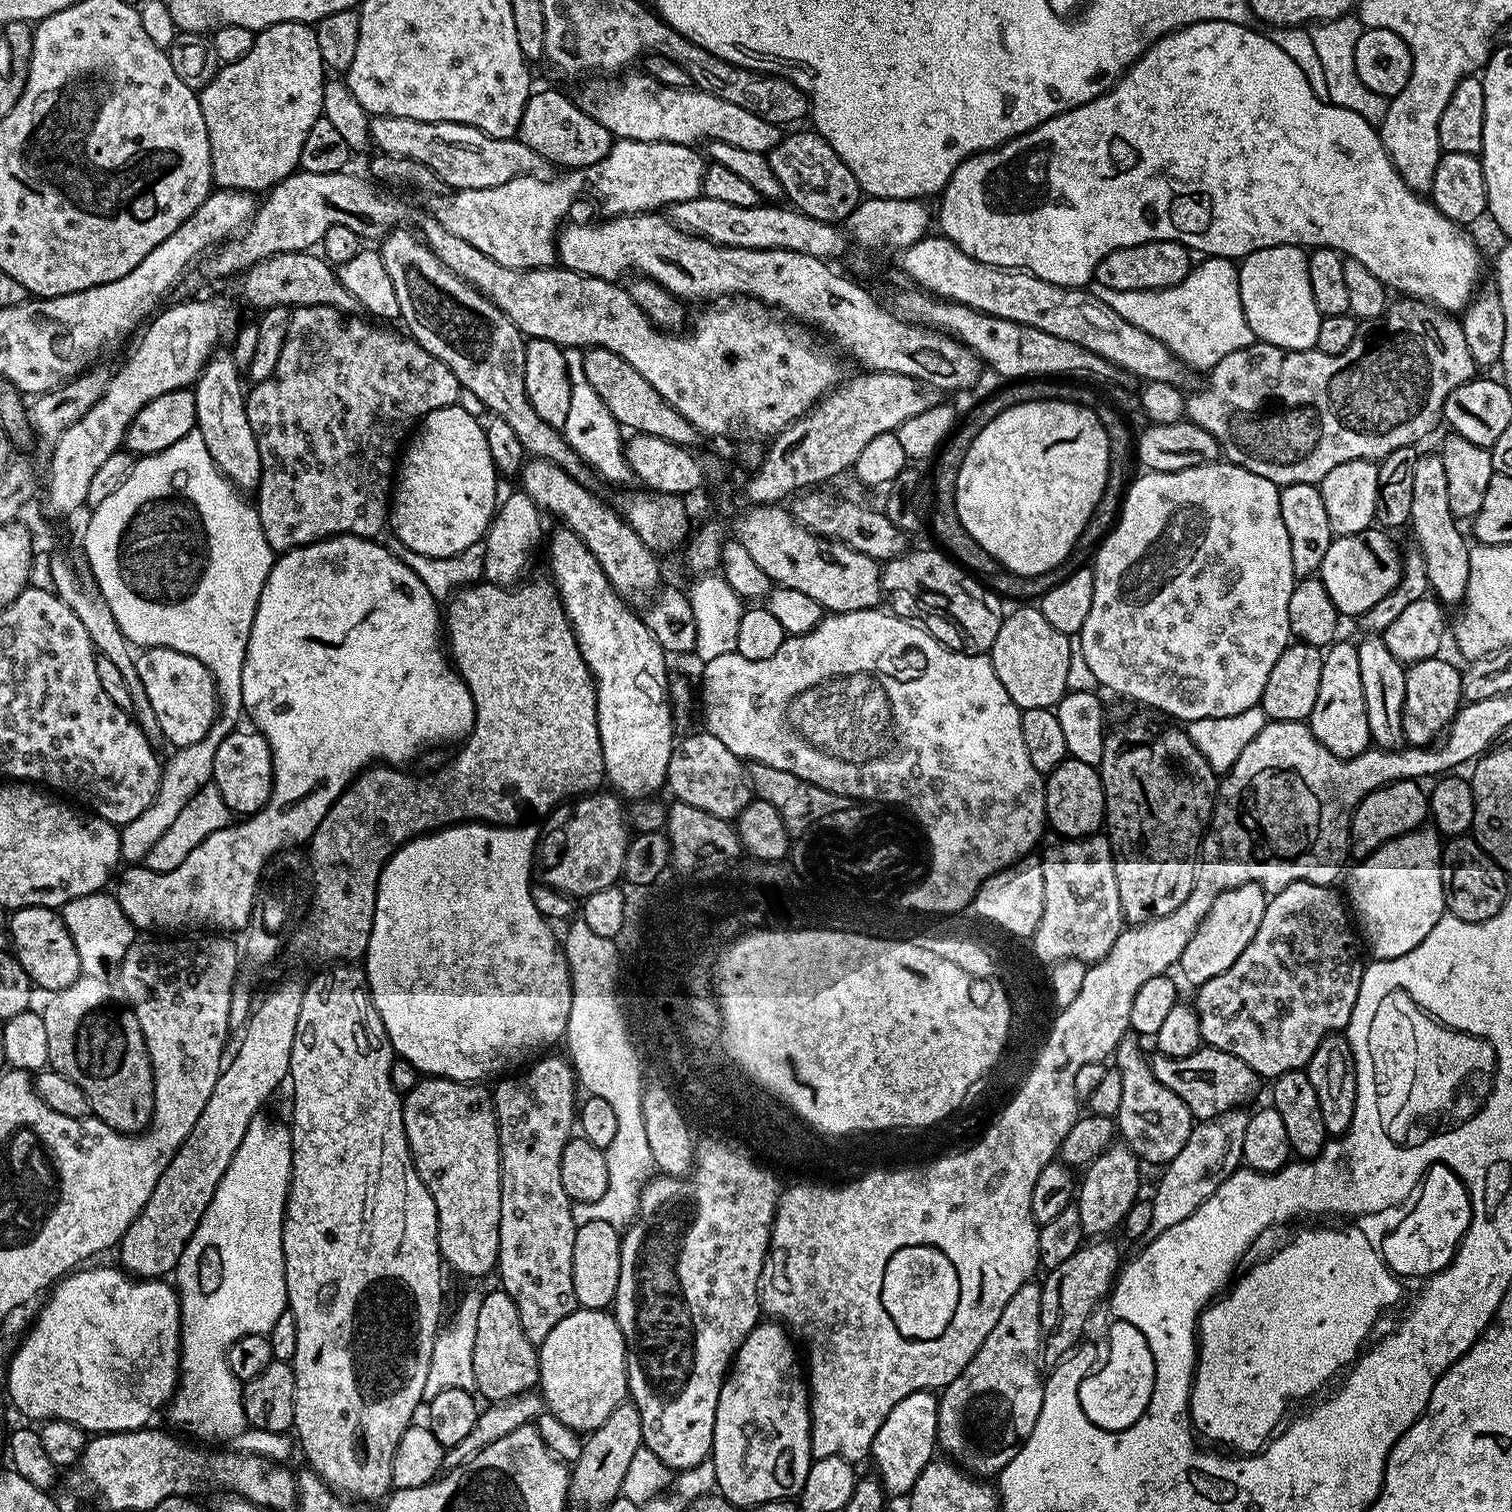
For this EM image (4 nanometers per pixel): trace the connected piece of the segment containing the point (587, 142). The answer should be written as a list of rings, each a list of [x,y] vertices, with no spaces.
[[[552,88],[533,91],[526,102],[526,110],[522,110],[522,122],[518,139],[534,154],[547,160],[549,165],[561,164],[561,169],[575,170],[589,168],[594,162],[602,162],[606,154],[610,154],[614,137],[602,122],[598,122],[589,112],[585,112],[579,103],[576,104],[568,96],[555,92]]]

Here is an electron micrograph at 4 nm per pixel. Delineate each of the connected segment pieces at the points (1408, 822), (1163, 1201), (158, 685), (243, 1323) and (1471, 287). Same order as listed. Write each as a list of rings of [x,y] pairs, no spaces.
[[[1415,779],[1396,780],[1372,792],[1352,813],[1350,829],[1350,852],[1353,857],[1363,858],[1378,851],[1381,846],[1396,836],[1414,832],[1429,819],[1428,796],[1419,788]]]
[[[1233,1110],[1193,1127],[1190,1138],[1186,1138],[1186,1146],[1182,1146],[1182,1150],[1178,1150],[1176,1157],[1161,1171],[1164,1173],[1156,1184],[1156,1193],[1150,1196],[1154,1214],[1150,1218],[1149,1237],[1166,1234],[1170,1226],[1178,1226],[1178,1222],[1190,1218],[1190,1214],[1194,1214],[1194,1210],[1198,1210],[1198,1206],[1202,1206],[1202,1202],[1206,1202],[1226,1178],[1238,1171],[1244,1159],[1242,1141],[1248,1117],[1247,1111]]]
[[[169,648],[143,649],[136,656],[136,665],[138,678],[142,678],[142,686],[146,689],[146,698],[150,698],[158,726],[162,726],[164,740],[172,743],[173,749],[178,749],[206,738],[218,715],[216,684],[210,670],[202,666],[198,658],[190,658],[190,654]]]
[[[264,1114],[256,1116],[250,1122],[250,1126],[246,1126],[246,1138],[242,1138],[242,1146],[238,1146],[226,1174],[222,1174],[222,1182],[218,1182],[218,1190],[214,1194],[206,1214],[198,1222],[186,1250],[182,1250],[180,1263],[176,1265],[174,1273],[180,1297],[180,1383],[176,1386],[176,1395],[167,1405],[166,1413],[168,1412],[169,1418],[178,1427],[185,1428],[186,1431],[193,1432],[194,1435],[201,1436],[204,1440],[228,1440],[246,1428],[242,1381],[230,1370],[228,1351],[234,1342],[238,1342],[238,1338],[242,1338],[246,1334],[258,1334],[259,1336],[267,1334],[274,1326],[274,1322],[278,1322],[278,1318],[288,1307],[284,1255],[282,1254],[282,1230],[288,1206],[288,1184],[292,1181],[292,1129],[287,1123],[271,1124],[266,1116]]]
[[[1203,20],[1169,32],[1145,50],[1107,92],[1101,92],[1090,102],[1042,122],[1034,130],[1008,140],[1002,146],[963,160],[948,179],[939,200],[939,231],[963,252],[970,254],[970,258],[983,264],[993,264],[996,268],[1033,272],[1038,278],[1063,288],[1091,285],[1098,262],[1102,262],[1106,254],[1155,240],[1176,240],[1193,253],[1204,252],[1200,254],[1205,257],[1226,256],[1233,262],[1264,247],[1283,244],[1301,245],[1308,250],[1332,248],[1347,259],[1362,262],[1362,266],[1366,266],[1374,278],[1381,280],[1385,288],[1397,288],[1400,291],[1397,293],[1405,297],[1427,300],[1449,314],[1463,313],[1472,303],[1472,297],[1481,283],[1480,252],[1475,242],[1464,233],[1467,231],[1461,225],[1442,215],[1432,205],[1431,199],[1406,186],[1384,149],[1379,131],[1366,122],[1362,114],[1354,114],[1354,110],[1346,110],[1316,96],[1314,90],[1310,90],[1310,82],[1306,82],[1306,74],[1302,74],[1301,68],[1272,41],[1271,35],[1264,33],[1263,36],[1248,24]]]

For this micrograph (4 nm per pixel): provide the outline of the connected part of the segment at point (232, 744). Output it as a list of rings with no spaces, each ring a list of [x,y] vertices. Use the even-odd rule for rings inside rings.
[[[247,731],[231,732],[218,746],[218,754],[214,754],[214,770],[211,779],[211,783],[222,794],[222,802],[226,802],[226,806],[234,814],[239,814],[244,818],[251,816],[253,812],[262,810],[262,806],[266,806],[272,789],[272,751],[270,746],[260,732]]]

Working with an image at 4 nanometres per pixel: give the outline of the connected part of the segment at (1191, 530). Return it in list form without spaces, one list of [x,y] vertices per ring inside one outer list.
[[[1217,462],[1215,464],[1203,464],[1202,466],[1190,466],[1186,470],[1177,472],[1149,472],[1145,471],[1144,476],[1140,476],[1131,481],[1126,489],[1126,495],[1122,501],[1120,515],[1102,543],[1095,549],[1096,564],[1092,568],[1092,577],[1094,578],[1094,602],[1090,602],[1090,614],[1078,633],[1082,642],[1082,655],[1086,657],[1086,662],[1090,665],[1090,671],[1094,674],[1097,685],[1102,689],[1109,688],[1112,692],[1117,692],[1120,696],[1125,696],[1128,700],[1137,700],[1140,704],[1145,704],[1148,708],[1157,708],[1160,712],[1165,712],[1168,716],[1173,716],[1173,721],[1187,722],[1197,720],[1198,718],[1226,718],[1230,714],[1242,714],[1242,710],[1250,710],[1257,707],[1263,701],[1264,691],[1266,690],[1266,678],[1270,678],[1270,670],[1274,670],[1274,662],[1282,658],[1282,654],[1288,649],[1290,637],[1292,636],[1290,628],[1289,605],[1291,592],[1294,591],[1298,581],[1294,562],[1290,562],[1290,534],[1286,534],[1286,522],[1282,522],[1282,510],[1280,509],[1280,488],[1266,478],[1258,478],[1258,474],[1250,474],[1237,464],[1227,462]]]

